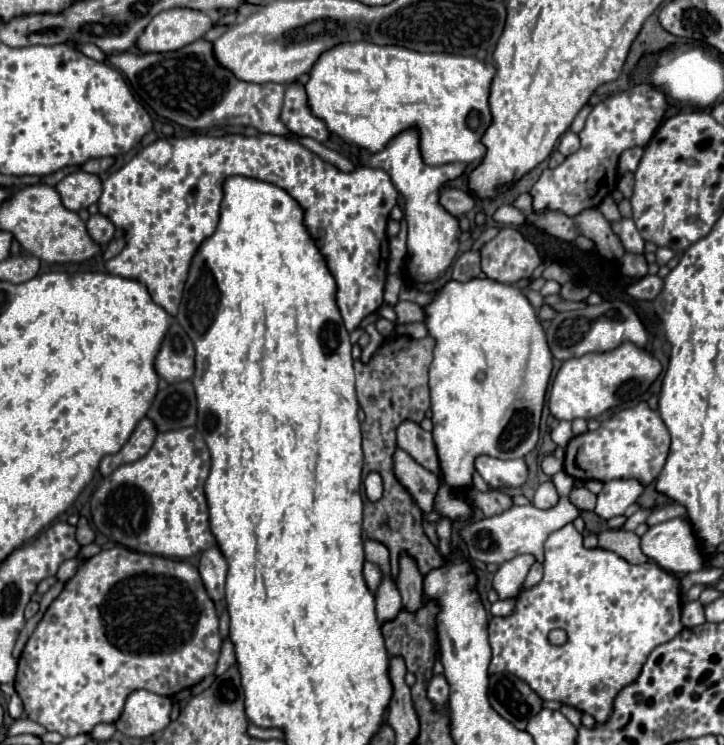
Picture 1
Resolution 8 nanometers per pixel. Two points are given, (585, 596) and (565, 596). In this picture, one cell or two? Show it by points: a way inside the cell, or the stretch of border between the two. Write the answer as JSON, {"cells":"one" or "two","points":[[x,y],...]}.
{"cells":"one","points":[[581,590]]}

